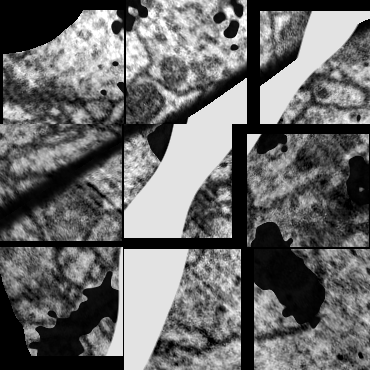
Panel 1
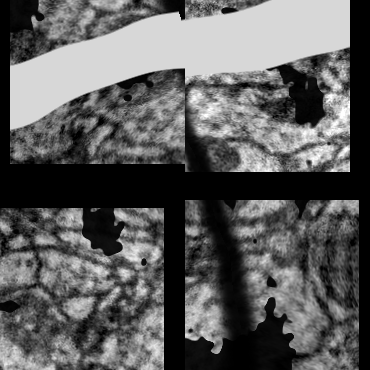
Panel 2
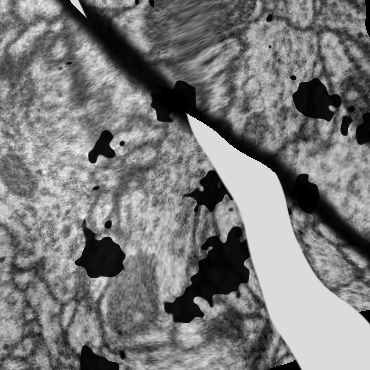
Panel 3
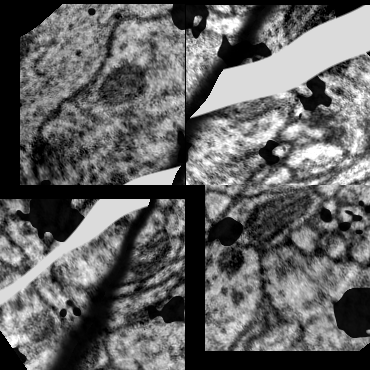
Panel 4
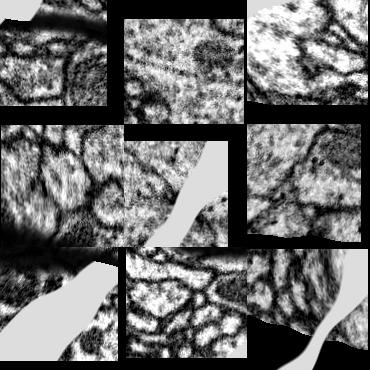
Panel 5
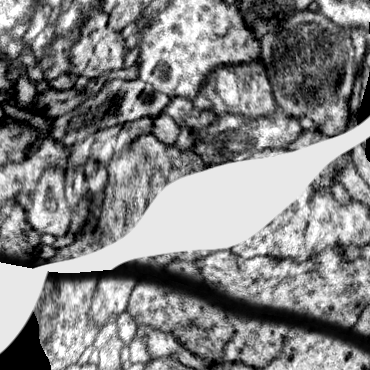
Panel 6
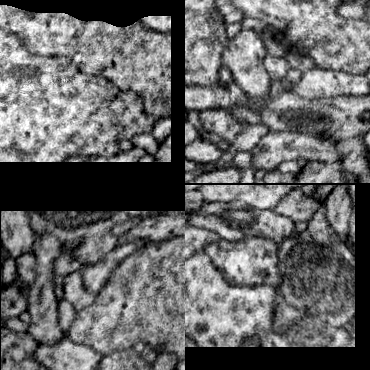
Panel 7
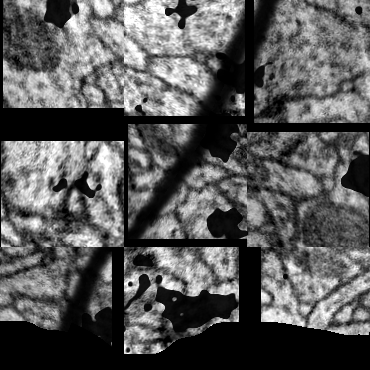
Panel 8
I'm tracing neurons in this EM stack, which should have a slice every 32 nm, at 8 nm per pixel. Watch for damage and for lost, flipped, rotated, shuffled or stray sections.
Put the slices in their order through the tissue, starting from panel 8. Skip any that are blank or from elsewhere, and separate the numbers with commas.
8, 7, 6, 5, 4, 3, 2, 1

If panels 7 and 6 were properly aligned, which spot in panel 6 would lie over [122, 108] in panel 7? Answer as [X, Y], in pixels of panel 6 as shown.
[359, 289]

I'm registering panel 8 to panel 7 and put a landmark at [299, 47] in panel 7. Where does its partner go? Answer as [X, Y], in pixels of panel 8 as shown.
[163, 144]

